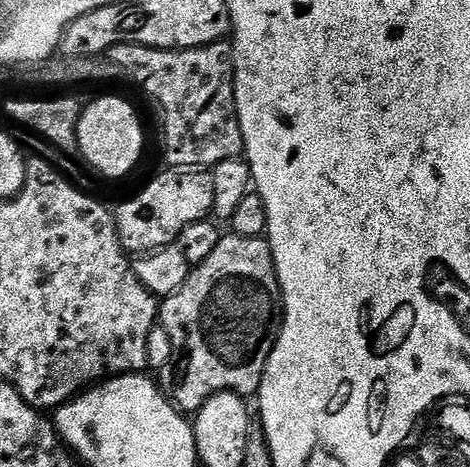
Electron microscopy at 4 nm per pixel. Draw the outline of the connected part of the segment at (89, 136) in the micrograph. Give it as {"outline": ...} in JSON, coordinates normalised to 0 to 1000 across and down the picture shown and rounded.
{"outline":[[[211,210],[183,221],[168,251],[168,330],[211,373],[262,381],[304,330],[304,270],[296,244],[262,210]]]}

